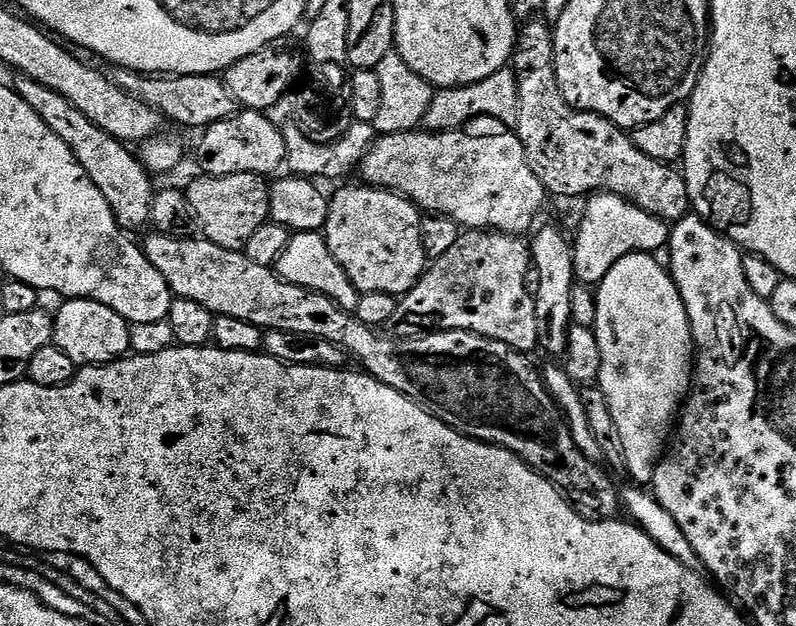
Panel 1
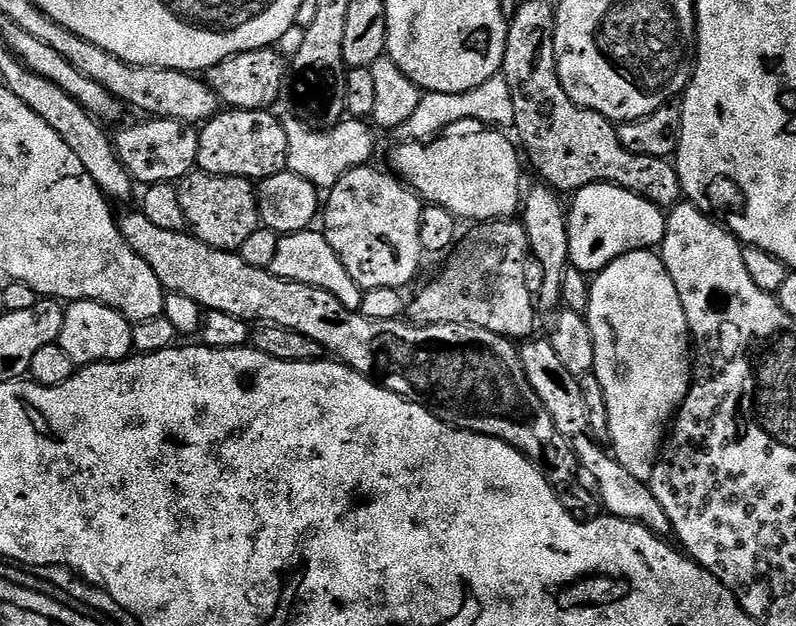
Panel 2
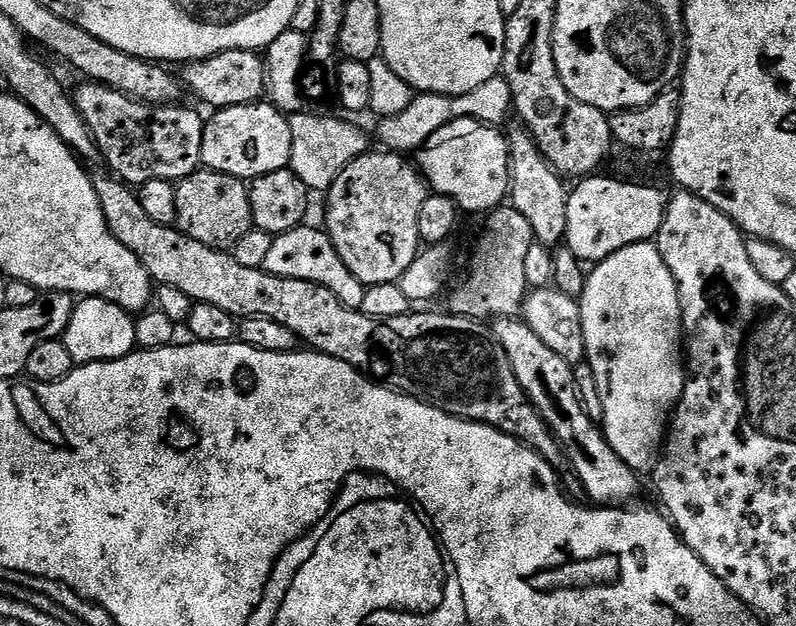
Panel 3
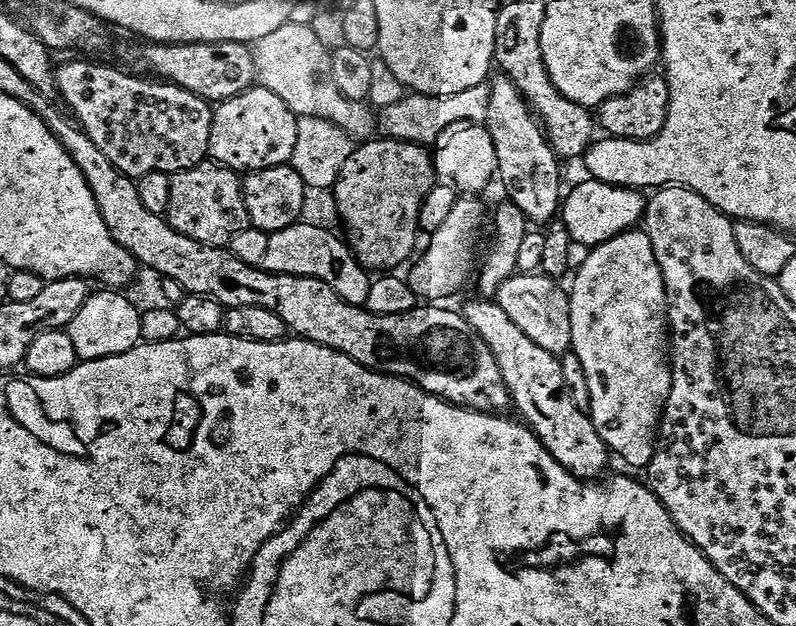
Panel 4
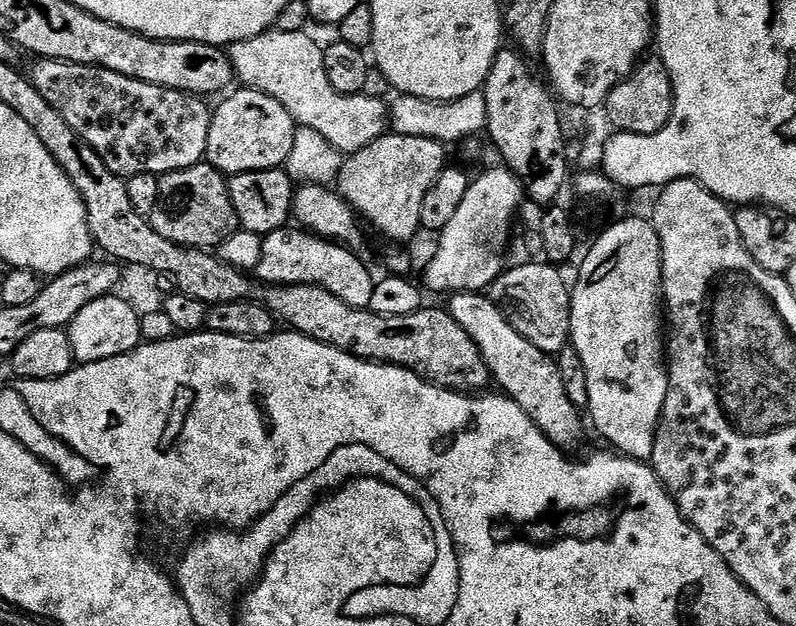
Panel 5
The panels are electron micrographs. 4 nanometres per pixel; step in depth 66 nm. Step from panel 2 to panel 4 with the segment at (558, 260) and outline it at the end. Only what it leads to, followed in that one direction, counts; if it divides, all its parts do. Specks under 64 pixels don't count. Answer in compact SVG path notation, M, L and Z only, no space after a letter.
M500 74L491 81L492 104L488 108L486 127L498 154L498 176L508 183L511 203L522 210L533 225L548 226L561 215L562 192L560 194L561 157L552 149L552 143L544 132L544 125L528 105L523 93L512 79Z

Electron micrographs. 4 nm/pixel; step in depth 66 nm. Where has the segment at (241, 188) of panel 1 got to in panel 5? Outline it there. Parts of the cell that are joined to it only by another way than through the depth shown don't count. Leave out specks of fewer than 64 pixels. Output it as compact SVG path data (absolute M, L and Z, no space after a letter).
M201 162L190 166L186 170L168 172L159 177L158 202L150 217L150 223L162 238L170 238L170 242L180 245L181 248L202 248L205 250L216 250L226 238L230 238L236 232L241 231L240 219L234 210L234 202L230 202L230 190L225 173L207 162Z

